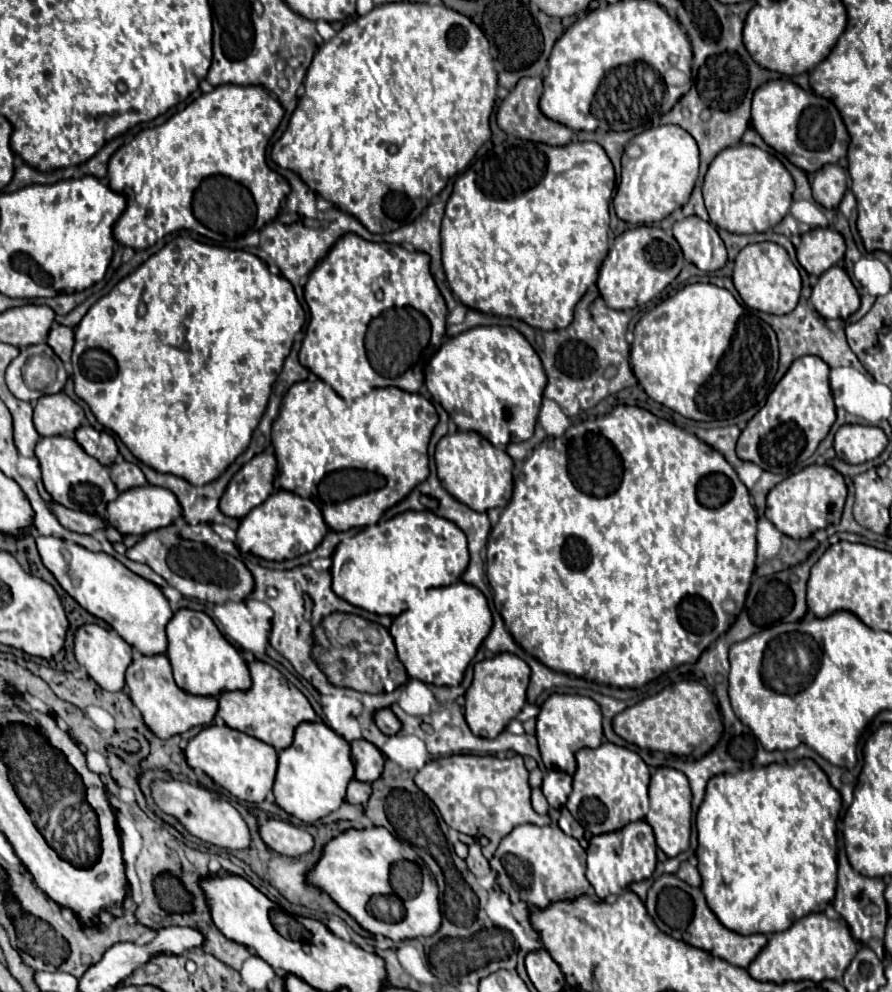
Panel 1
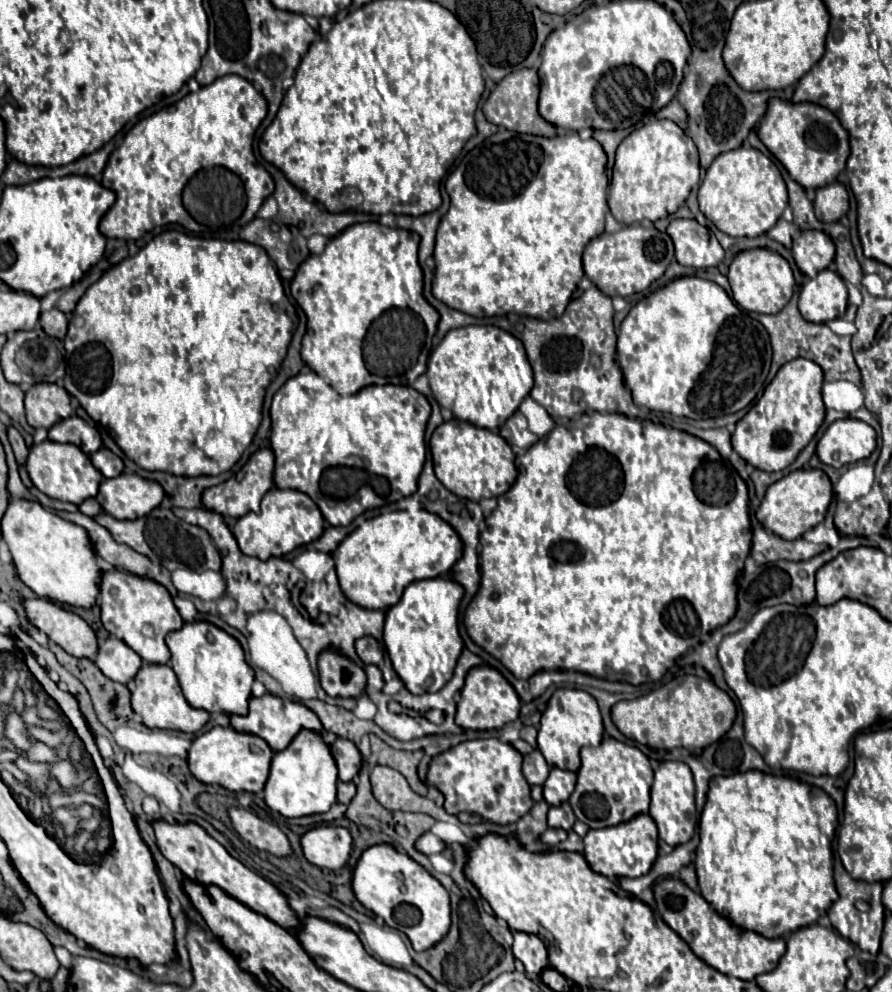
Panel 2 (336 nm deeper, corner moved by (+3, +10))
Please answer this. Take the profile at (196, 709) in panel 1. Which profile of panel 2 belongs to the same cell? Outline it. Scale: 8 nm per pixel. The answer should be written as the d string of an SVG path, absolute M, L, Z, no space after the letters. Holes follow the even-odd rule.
M144 664L136 678L136 690L132 692L132 710L142 718L142 722L148 728L160 728L160 730L180 730L180 732L198 732L208 720L210 714L206 710L192 708L184 694L182 688L176 680L174 670L168 664Z

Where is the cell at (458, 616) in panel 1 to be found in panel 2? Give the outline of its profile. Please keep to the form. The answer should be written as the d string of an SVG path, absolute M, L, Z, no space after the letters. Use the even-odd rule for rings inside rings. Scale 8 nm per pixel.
M428 578L412 582L398 604L386 610L384 646L392 666L404 686L412 694L438 692L454 674L456 660L462 652L462 636L458 630L458 610L464 588L452 578Z

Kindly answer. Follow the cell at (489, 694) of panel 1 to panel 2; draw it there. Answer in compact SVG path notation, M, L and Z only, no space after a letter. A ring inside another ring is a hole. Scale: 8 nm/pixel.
M476 666L468 672L466 684L462 688L462 698L458 702L456 712L456 724L464 730L494 730L502 728L518 718L520 712L520 698L516 696L516 690L512 684L492 666Z

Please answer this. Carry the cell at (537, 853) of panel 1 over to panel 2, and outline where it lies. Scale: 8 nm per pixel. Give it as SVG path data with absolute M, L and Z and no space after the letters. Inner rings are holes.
M548 828L542 836L540 836L540 842L542 844L558 844L560 840L564 840L566 838L566 832L564 830L558 830L558 828Z

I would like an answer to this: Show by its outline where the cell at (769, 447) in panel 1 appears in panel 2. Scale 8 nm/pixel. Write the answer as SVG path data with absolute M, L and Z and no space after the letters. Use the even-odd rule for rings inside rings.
M808 358L786 362L766 386L764 396L736 424L732 448L738 452L738 456L764 472L776 472L790 466L824 422L826 408L820 396L822 382L824 374L816 362Z

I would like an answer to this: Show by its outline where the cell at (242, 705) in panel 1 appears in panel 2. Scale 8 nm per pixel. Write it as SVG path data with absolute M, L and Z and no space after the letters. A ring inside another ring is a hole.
M264 694L260 698L252 696L248 714L244 714L244 716L230 714L230 724L238 732L248 732L248 734L256 734L256 736L264 738L274 752L284 750L302 728L322 732L322 724L320 724L318 716L310 708L306 708L304 704L294 702L294 700L282 700L282 698L274 696L274 694Z

